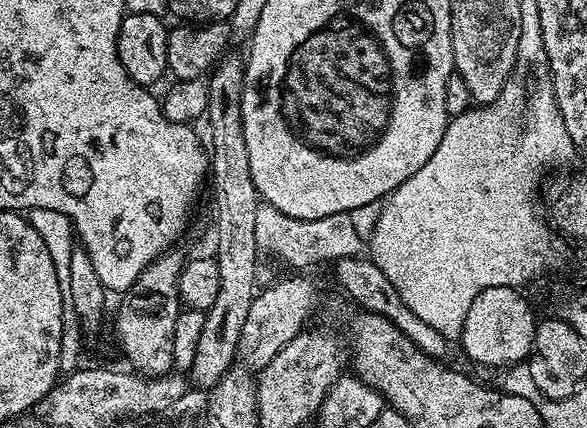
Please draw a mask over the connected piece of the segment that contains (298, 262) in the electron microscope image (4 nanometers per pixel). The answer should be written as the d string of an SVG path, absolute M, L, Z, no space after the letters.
M260 200L256 208L254 237L257 239L260 252L273 253L277 258L293 266L293 269L307 269L303 267L321 261L331 263L341 258L362 254L365 241L364 238L362 241L354 219L348 211L313 219L289 217L279 209L274 209L268 202Z

